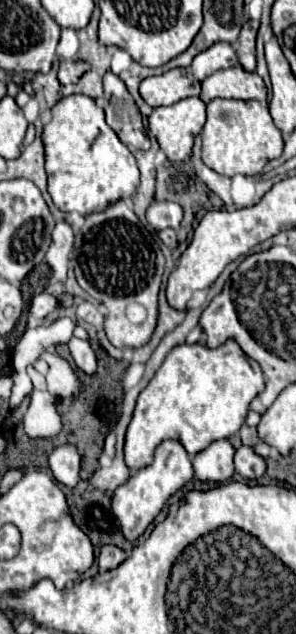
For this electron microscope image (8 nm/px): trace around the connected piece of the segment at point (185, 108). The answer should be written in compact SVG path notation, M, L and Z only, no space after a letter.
M188 97L168 107L156 107L148 119L148 131L158 139L170 161L184 161L192 153L194 137L206 121L206 105L200 97Z

